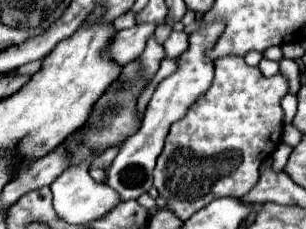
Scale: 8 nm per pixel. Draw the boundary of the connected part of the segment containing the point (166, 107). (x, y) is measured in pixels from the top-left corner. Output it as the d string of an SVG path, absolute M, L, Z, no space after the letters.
M214 20L212 24L206 24L202 28L198 28L196 32L190 34L188 38L188 50L182 52L176 60L178 70L174 74L170 74L168 78L164 78L148 108L146 108L146 116L142 120L142 126L138 128L136 134L132 134L120 148L118 156L114 158L110 170L108 170L108 186L114 188L122 200L136 200L138 196L142 196L144 192L148 192L152 188L152 170L156 164L158 154L162 152L164 146L164 138L168 134L170 124L174 124L176 120L180 120L186 110L210 88L212 78L214 78L214 60L208 58L208 50L216 44L218 36L224 32L224 24L220 20Z

